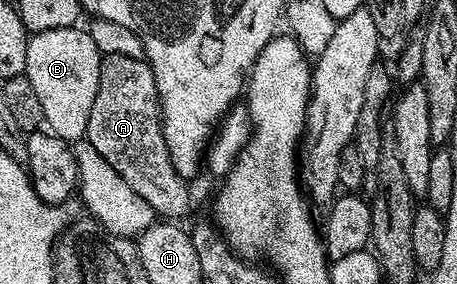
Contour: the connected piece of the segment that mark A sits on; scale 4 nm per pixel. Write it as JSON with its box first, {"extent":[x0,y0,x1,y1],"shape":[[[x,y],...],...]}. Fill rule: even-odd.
{"extent":[85,54,190,220],"shape":[[[108,54],[100,64],[100,88],[88,116],[85,139],[104,156],[125,183],[146,200],[162,220],[178,220],[190,206],[187,179],[172,168],[162,131],[162,109],[149,62],[132,56]]]}

